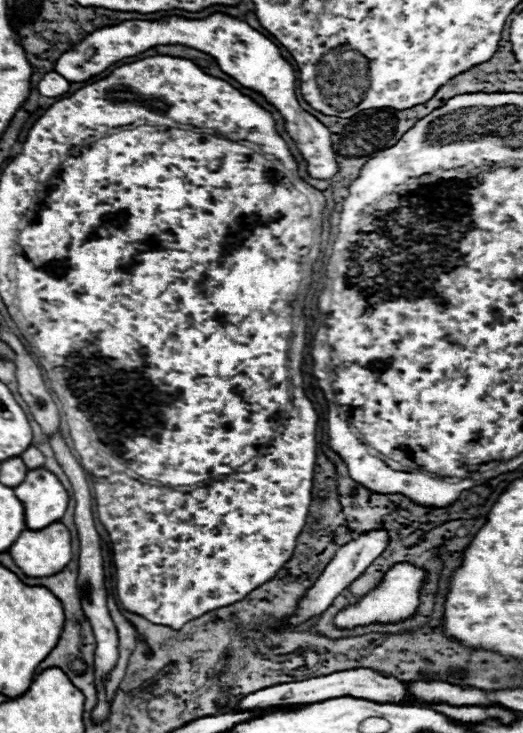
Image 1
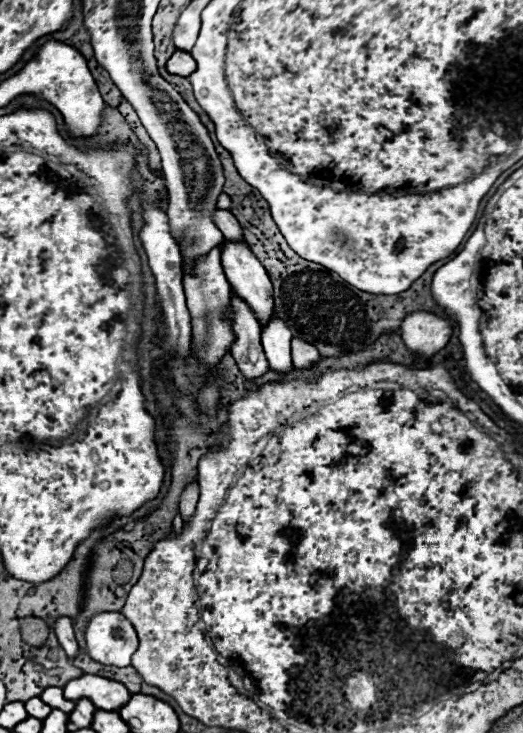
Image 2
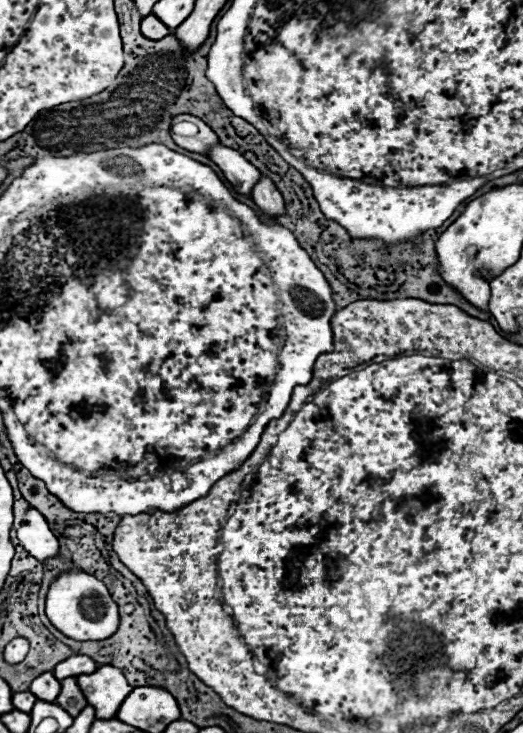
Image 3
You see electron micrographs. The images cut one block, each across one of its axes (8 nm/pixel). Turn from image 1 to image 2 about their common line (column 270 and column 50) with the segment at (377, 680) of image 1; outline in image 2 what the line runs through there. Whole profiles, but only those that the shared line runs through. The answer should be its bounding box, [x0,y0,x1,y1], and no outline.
[40,686,76,712]

